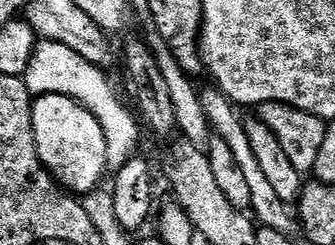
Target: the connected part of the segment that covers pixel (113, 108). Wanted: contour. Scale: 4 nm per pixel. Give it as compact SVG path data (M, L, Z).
M45 39L35 45L34 54L30 58L29 66L22 79L31 97L42 97L48 94L66 95L91 111L104 132L105 144L108 148L107 167L117 170L137 151L135 148L136 140L140 136L139 123L134 114L133 117L124 110L121 100L105 74L107 73L101 67L92 65L90 61L85 60L78 52L73 52L67 45L60 44L55 39Z

